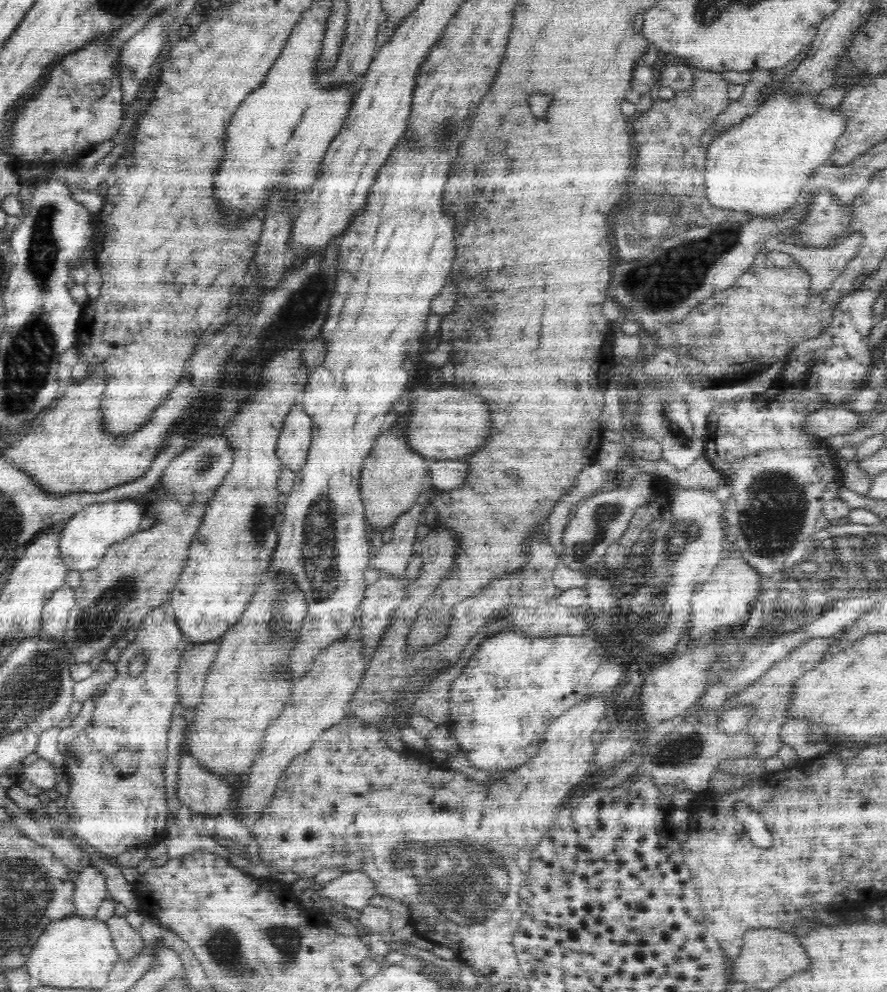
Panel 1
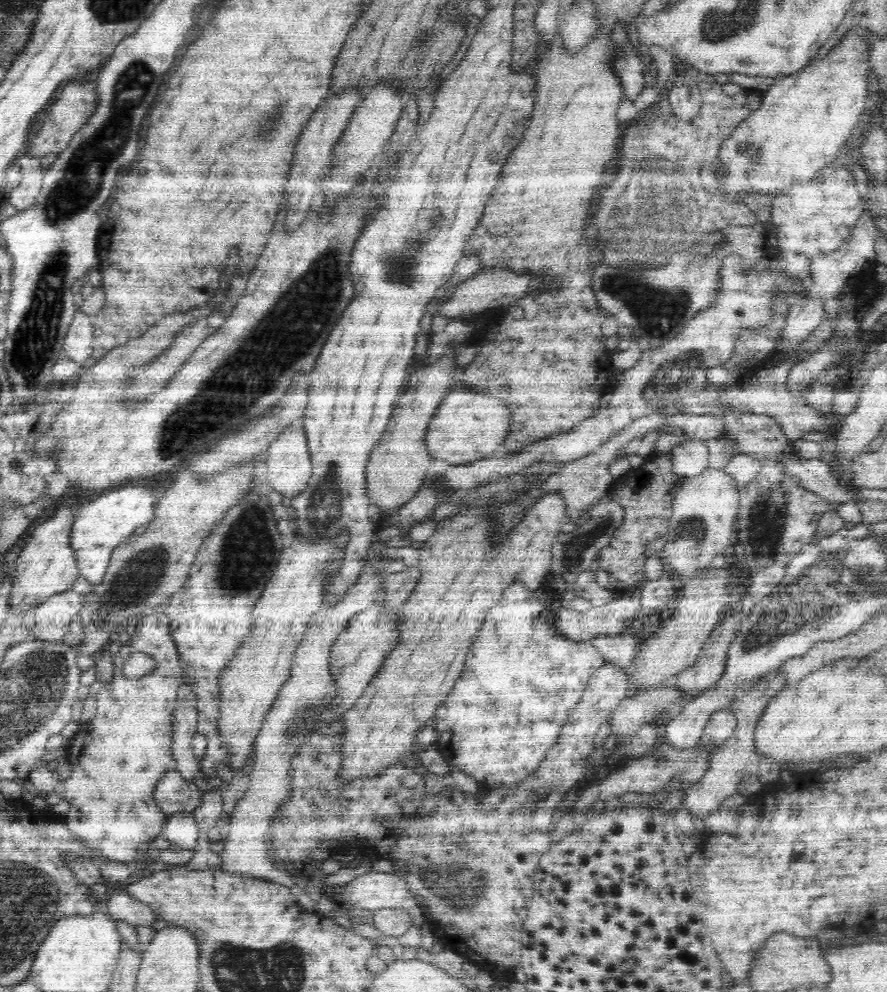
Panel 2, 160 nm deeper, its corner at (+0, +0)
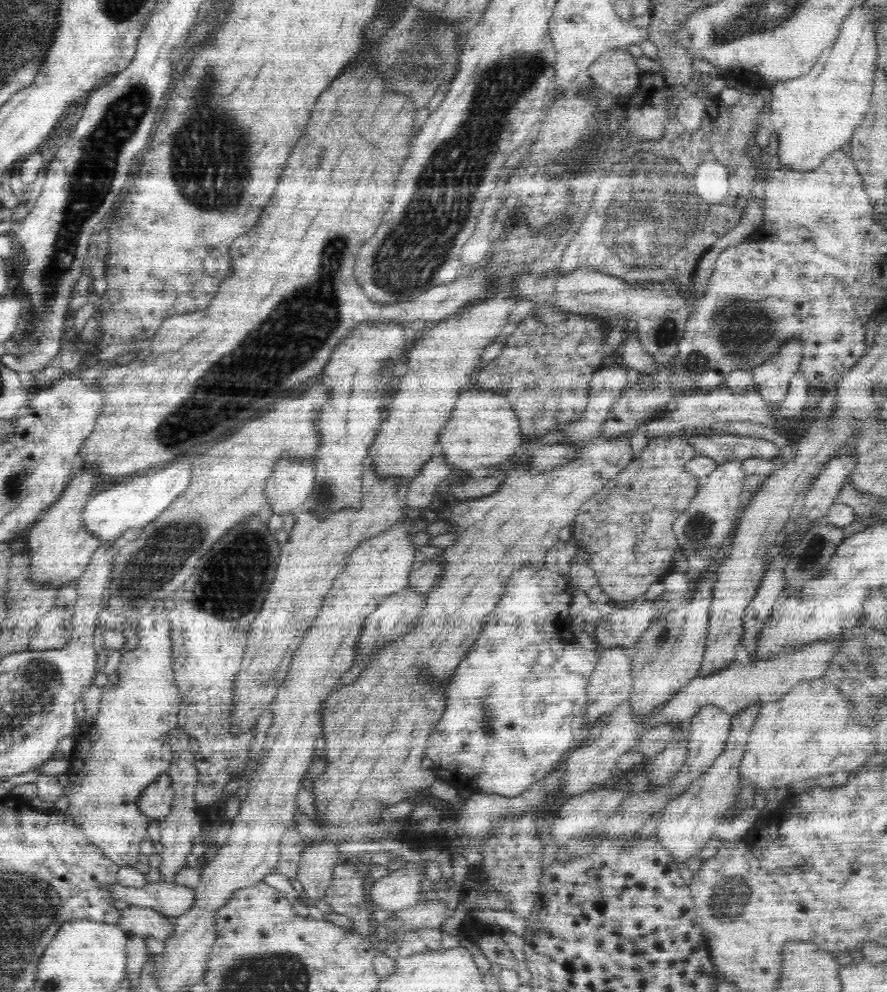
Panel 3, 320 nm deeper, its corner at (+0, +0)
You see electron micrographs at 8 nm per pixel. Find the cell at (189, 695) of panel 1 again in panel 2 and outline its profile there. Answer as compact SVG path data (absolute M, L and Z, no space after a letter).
M182 682L178 690L177 706L173 714L173 737L171 754L173 755L173 770L190 784L196 772L199 771L199 759L192 751L193 736L197 732L196 691L192 684Z

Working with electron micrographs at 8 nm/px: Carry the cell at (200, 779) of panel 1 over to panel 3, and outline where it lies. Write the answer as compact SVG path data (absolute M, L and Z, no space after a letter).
M167 773L162 774L145 786L136 806L144 816L159 820L171 811L174 793L170 776Z

